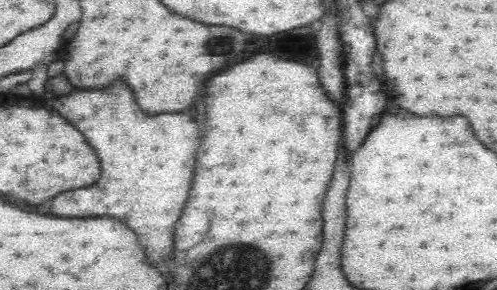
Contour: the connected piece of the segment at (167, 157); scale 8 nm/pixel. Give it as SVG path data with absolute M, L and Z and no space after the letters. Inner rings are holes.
M108 88L108 92L72 92L68 98L58 98L54 110L60 112L70 124L76 124L84 132L88 144L98 152L102 162L102 178L78 192L62 192L52 198L54 216L112 216L120 218L128 226L152 226L132 228L138 242L146 250L146 262L152 266L164 264L164 258L174 254L174 224L184 210L188 192L192 186L196 150L200 146L200 128L186 116L176 118L144 116L134 102L128 88ZM136 222L148 224L136 224ZM162 226L162 228L160 228Z

